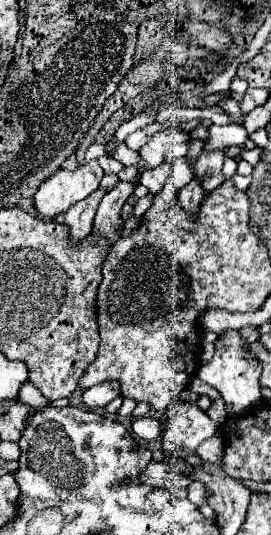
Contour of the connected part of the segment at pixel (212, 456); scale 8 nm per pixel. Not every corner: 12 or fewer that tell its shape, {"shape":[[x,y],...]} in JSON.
{"shape":[[217,435],[197,447],[199,459],[221,467],[223,441]]}

